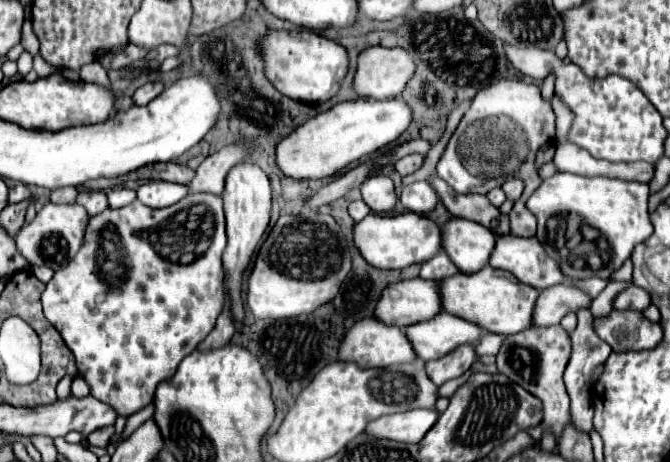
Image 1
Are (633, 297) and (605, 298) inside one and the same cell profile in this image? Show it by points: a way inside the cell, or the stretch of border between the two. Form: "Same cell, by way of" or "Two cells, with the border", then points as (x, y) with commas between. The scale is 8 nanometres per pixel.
Two cells, with the border (613, 309), (613, 300), (615, 300), (617, 294), (619, 294), (621, 290), (625, 290), (627, 286), (632, 286), (633, 284)

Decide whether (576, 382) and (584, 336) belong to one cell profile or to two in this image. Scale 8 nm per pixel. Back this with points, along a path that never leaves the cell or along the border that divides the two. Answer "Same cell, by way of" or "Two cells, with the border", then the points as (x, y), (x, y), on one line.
Same cell, by way of (573, 381)

